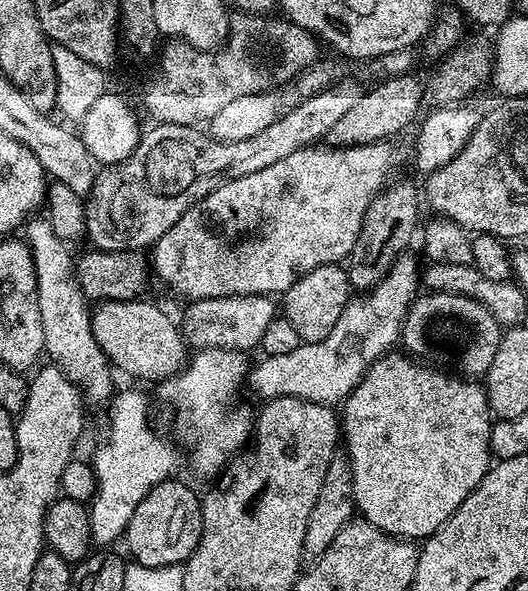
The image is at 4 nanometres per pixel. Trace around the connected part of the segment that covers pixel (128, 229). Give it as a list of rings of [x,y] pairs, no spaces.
[[[344,79],[335,82],[334,86],[302,100],[302,102],[296,105],[296,109],[292,109],[292,113],[286,113],[284,117],[280,117],[280,121],[275,121],[273,125],[268,125],[268,129],[256,133],[256,137],[248,137],[248,141],[218,143],[209,133],[198,127],[185,127],[184,125],[176,125],[175,123],[158,123],[154,125],[154,128],[147,135],[145,132],[139,138],[137,149],[123,163],[112,163],[103,166],[97,172],[94,188],[84,199],[86,204],[86,235],[88,239],[94,242],[91,244],[100,251],[142,251],[143,249],[153,248],[154,244],[160,241],[160,237],[164,237],[164,233],[168,233],[168,229],[172,229],[172,225],[176,225],[176,221],[180,221],[180,217],[184,217],[184,213],[188,213],[188,209],[192,205],[196,205],[205,195],[212,193],[220,185],[224,185],[236,177],[248,177],[248,173],[257,173],[259,169],[268,169],[268,165],[276,165],[276,161],[284,161],[284,157],[290,156],[291,153],[296,153],[305,147],[313,147],[319,141],[325,140],[328,129],[332,129],[332,125],[336,125],[336,121],[340,121],[340,117],[344,117],[344,113],[348,113],[348,109],[352,109],[352,105],[356,105],[356,101],[362,96],[364,90],[363,84],[358,84],[356,80]]]

